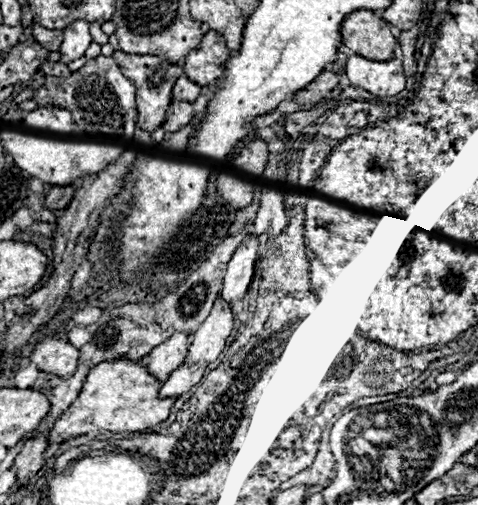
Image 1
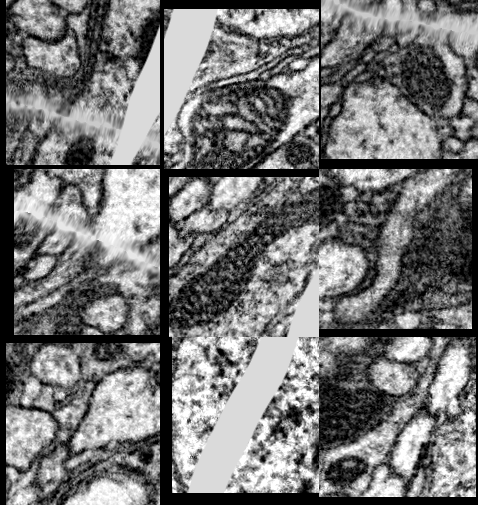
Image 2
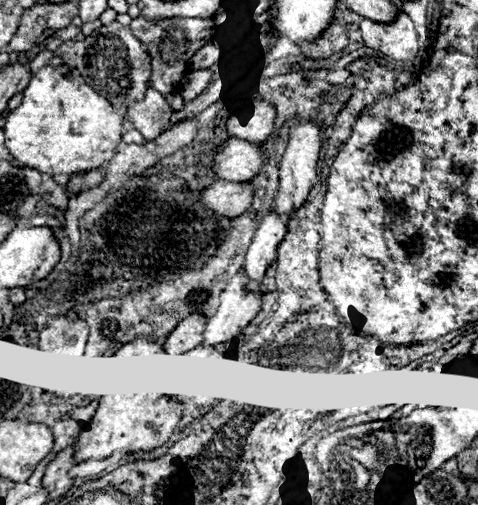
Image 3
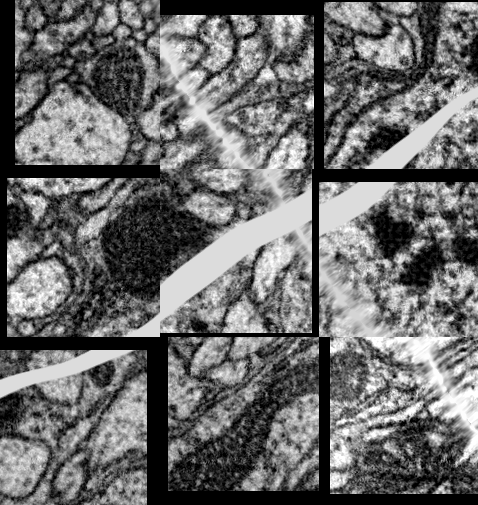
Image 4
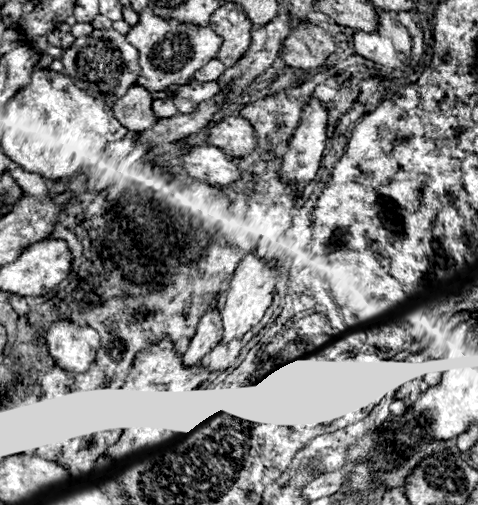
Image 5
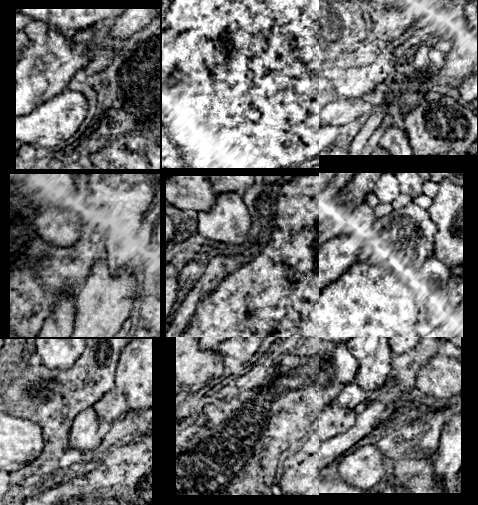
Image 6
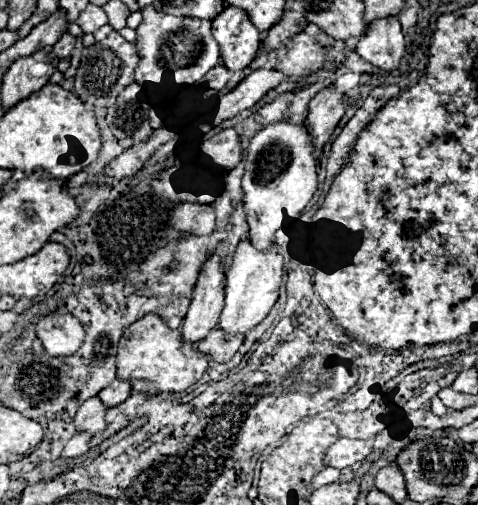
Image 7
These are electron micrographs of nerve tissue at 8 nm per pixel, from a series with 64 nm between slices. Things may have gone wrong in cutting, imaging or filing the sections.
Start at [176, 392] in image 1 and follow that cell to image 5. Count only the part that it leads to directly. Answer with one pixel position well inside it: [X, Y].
[223, 357]

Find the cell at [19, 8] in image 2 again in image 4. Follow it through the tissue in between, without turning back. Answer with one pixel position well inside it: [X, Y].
[354, 9]

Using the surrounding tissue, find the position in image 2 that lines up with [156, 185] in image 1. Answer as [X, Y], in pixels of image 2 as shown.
[466, 202]

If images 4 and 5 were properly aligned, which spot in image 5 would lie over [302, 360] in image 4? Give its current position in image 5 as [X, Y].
[289, 336]

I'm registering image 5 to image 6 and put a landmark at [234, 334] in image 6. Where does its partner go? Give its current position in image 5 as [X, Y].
[392, 155]

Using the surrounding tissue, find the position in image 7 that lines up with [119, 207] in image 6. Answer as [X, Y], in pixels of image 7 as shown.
[276, 206]

